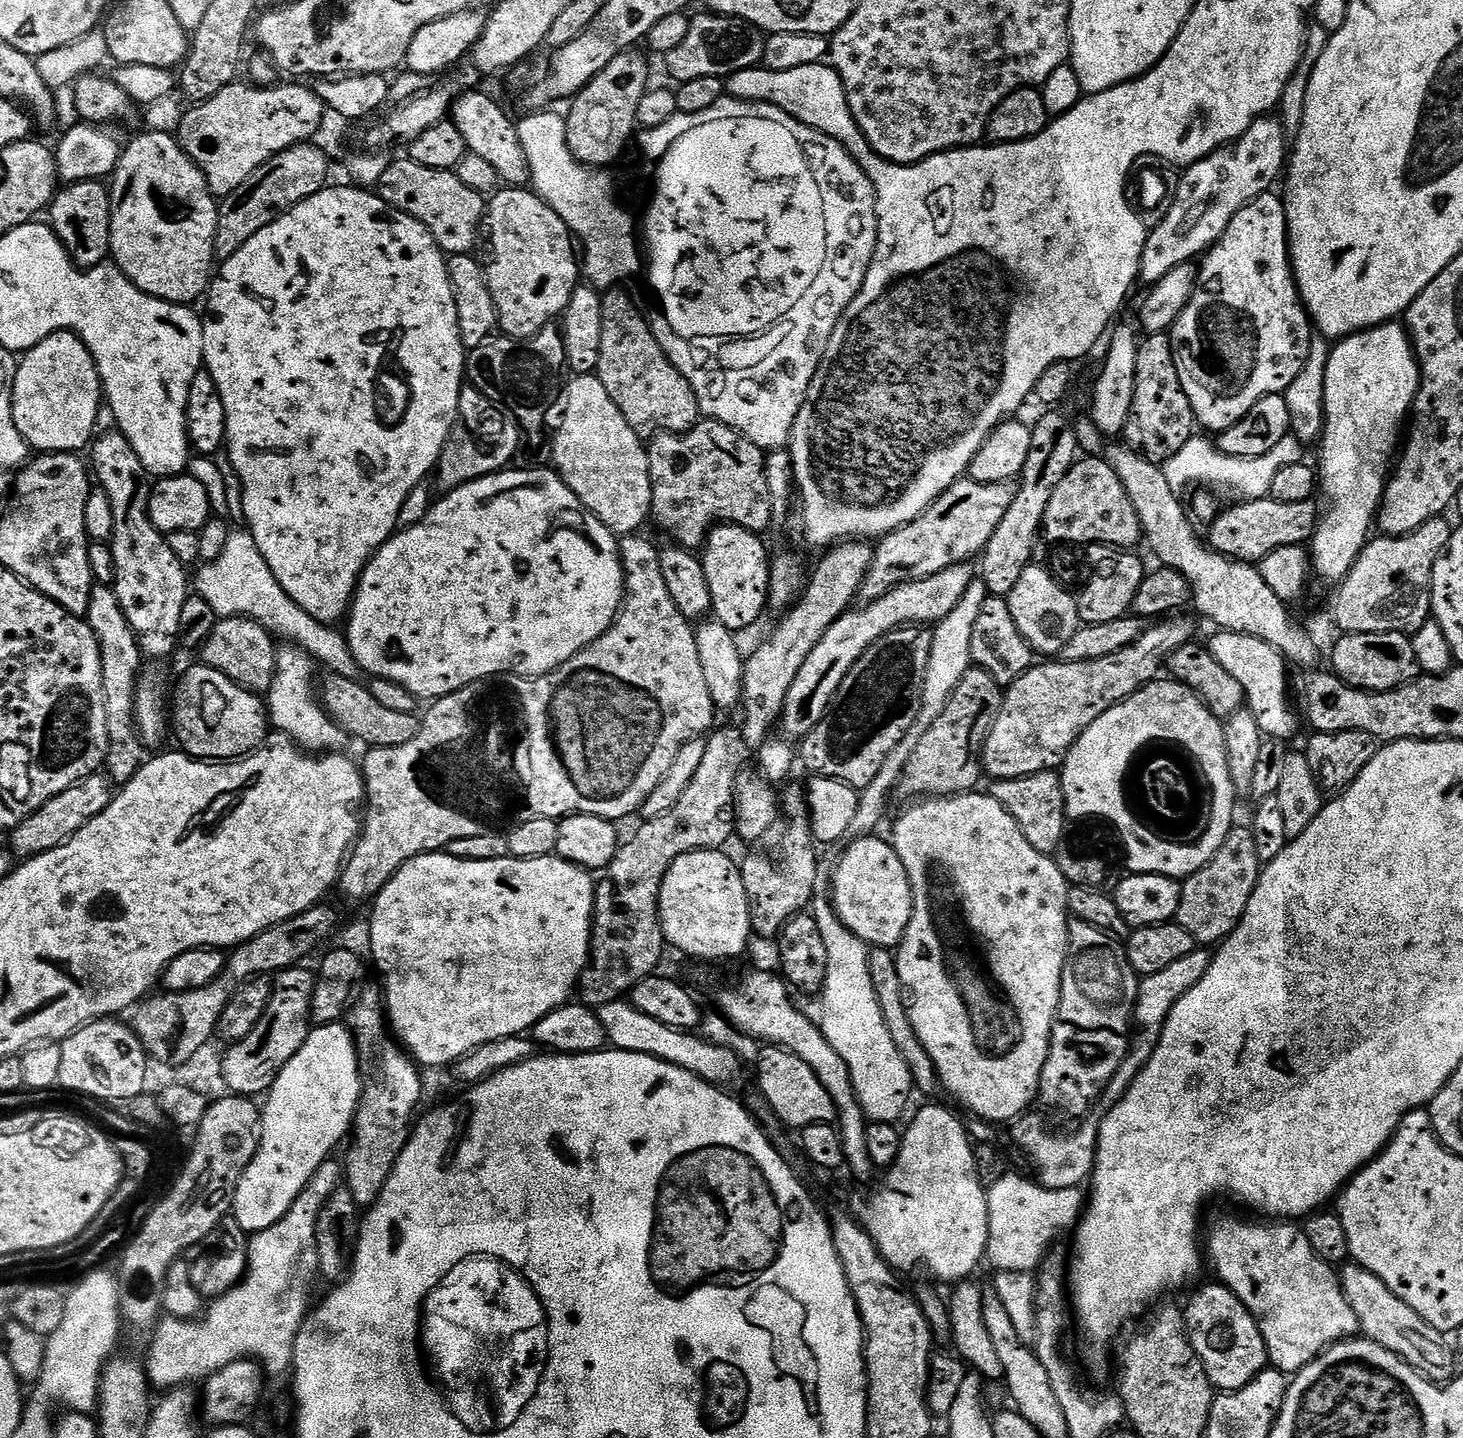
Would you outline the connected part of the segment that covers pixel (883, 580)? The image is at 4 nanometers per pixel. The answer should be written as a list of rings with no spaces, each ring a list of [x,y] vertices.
[[[970,478],[957,480],[956,484],[946,489],[921,516],[914,518],[914,522],[889,532],[875,545],[870,570],[866,570],[866,578],[860,587],[859,599],[864,604],[869,604],[890,594],[890,590],[894,590],[907,580],[930,578],[930,574],[938,574],[938,570],[946,570],[951,564],[967,564],[973,558],[979,557],[990,542],[994,530],[998,530],[998,522],[1002,522],[1002,514],[1010,510],[1010,502],[1014,502],[1016,490],[1017,485],[1012,482],[979,484]]]

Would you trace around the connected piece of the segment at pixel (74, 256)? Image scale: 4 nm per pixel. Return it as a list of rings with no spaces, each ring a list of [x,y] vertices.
[[[83,180],[77,184],[64,184],[52,197],[46,216],[49,216],[47,219],[50,221],[53,234],[60,239],[77,268],[97,268],[99,264],[109,259],[112,251],[110,246],[112,197],[109,189],[101,181]]]

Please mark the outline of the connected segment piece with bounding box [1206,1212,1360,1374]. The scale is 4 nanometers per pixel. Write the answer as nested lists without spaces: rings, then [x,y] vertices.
[[[1228,1212],[1214,1217],[1209,1224],[1207,1221],[1206,1260],[1212,1263],[1213,1270],[1220,1275],[1217,1276],[1219,1283],[1229,1288],[1243,1302],[1246,1310],[1250,1310],[1254,1322],[1258,1322],[1271,1367],[1285,1374],[1295,1374],[1302,1371],[1329,1344],[1355,1337],[1360,1332],[1360,1323],[1350,1302],[1346,1302],[1337,1269],[1314,1254],[1310,1242],[1306,1242],[1303,1227],[1292,1222],[1260,1223],[1264,1224],[1251,1224]]]

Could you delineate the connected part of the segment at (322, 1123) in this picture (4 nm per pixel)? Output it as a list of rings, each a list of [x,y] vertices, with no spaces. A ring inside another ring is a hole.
[[[343,1023],[321,1024],[308,1033],[306,1042],[290,1062],[278,1074],[278,1078],[266,1093],[268,1101],[262,1104],[260,1117],[260,1145],[256,1148],[250,1166],[244,1169],[238,1182],[232,1212],[244,1231],[255,1234],[274,1226],[294,1206],[298,1194],[314,1178],[314,1170],[322,1166],[324,1160],[340,1143],[345,1143],[356,1119],[356,1107],[360,1101],[360,1063],[356,1057],[356,1044],[352,1033]]]

